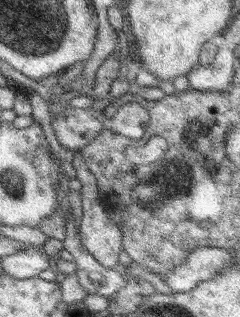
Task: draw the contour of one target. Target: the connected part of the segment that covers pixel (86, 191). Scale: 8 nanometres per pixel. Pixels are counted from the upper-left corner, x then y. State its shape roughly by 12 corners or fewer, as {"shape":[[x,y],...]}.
{"shape":[[73,152],[81,184],[80,243],[103,266],[117,267],[122,232],[96,196],[96,178]]}

